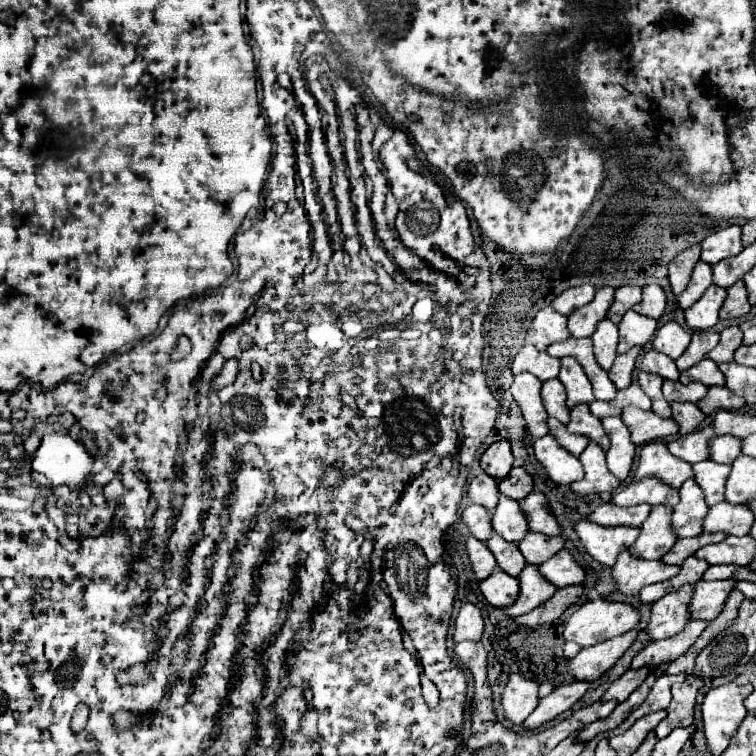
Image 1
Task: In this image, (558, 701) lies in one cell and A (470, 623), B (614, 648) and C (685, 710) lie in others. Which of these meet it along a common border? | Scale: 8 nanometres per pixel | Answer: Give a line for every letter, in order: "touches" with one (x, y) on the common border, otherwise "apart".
A: apart
B: touches (584, 681)
C: apart

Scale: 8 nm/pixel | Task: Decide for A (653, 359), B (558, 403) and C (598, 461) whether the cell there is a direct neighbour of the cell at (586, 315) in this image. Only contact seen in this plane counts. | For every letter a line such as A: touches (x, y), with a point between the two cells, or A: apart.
A: apart
B: apart
C: apart

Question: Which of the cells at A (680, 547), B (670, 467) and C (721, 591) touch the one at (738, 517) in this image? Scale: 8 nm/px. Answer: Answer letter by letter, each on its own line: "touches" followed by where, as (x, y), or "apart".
A: touches (714, 532)
B: apart
C: apart

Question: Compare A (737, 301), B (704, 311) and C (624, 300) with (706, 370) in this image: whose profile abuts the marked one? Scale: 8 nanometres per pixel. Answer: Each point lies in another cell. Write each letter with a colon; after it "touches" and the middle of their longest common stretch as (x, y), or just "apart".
A: apart
B: apart
C: apart

